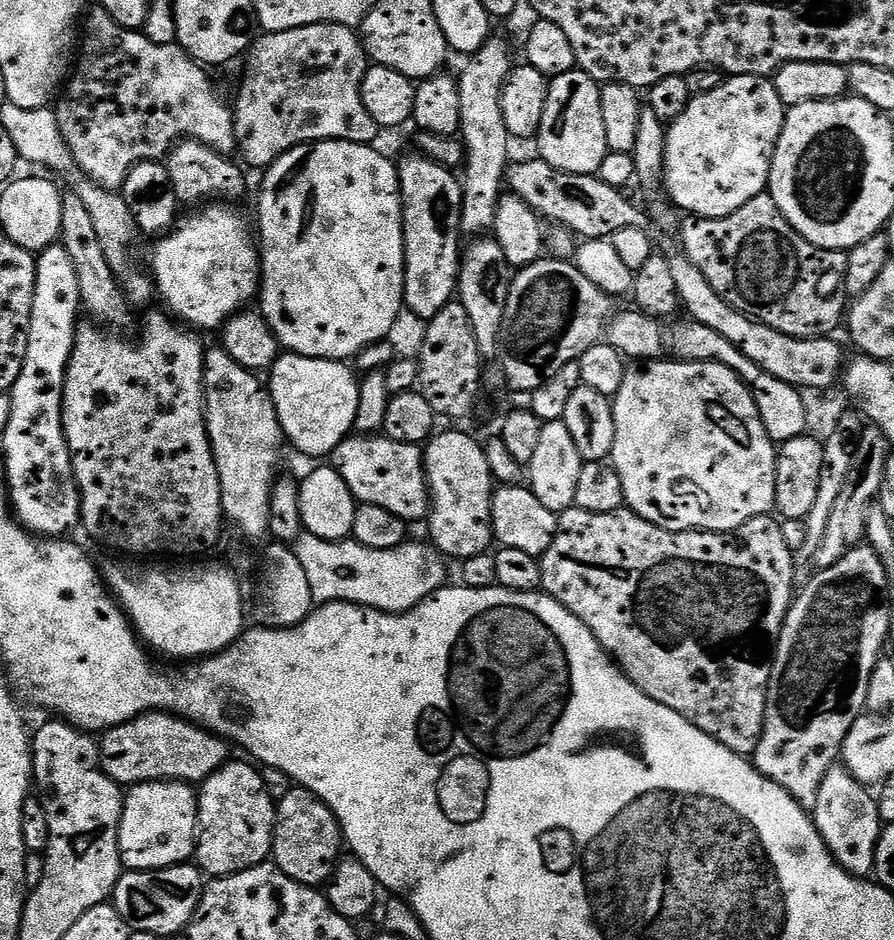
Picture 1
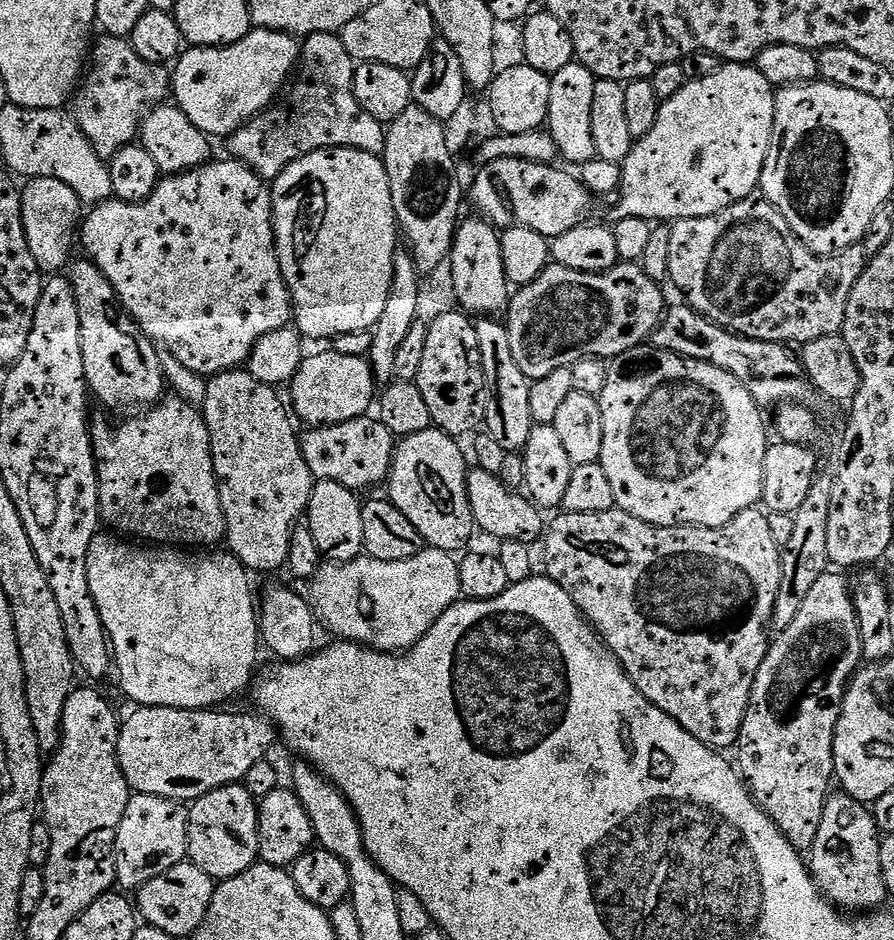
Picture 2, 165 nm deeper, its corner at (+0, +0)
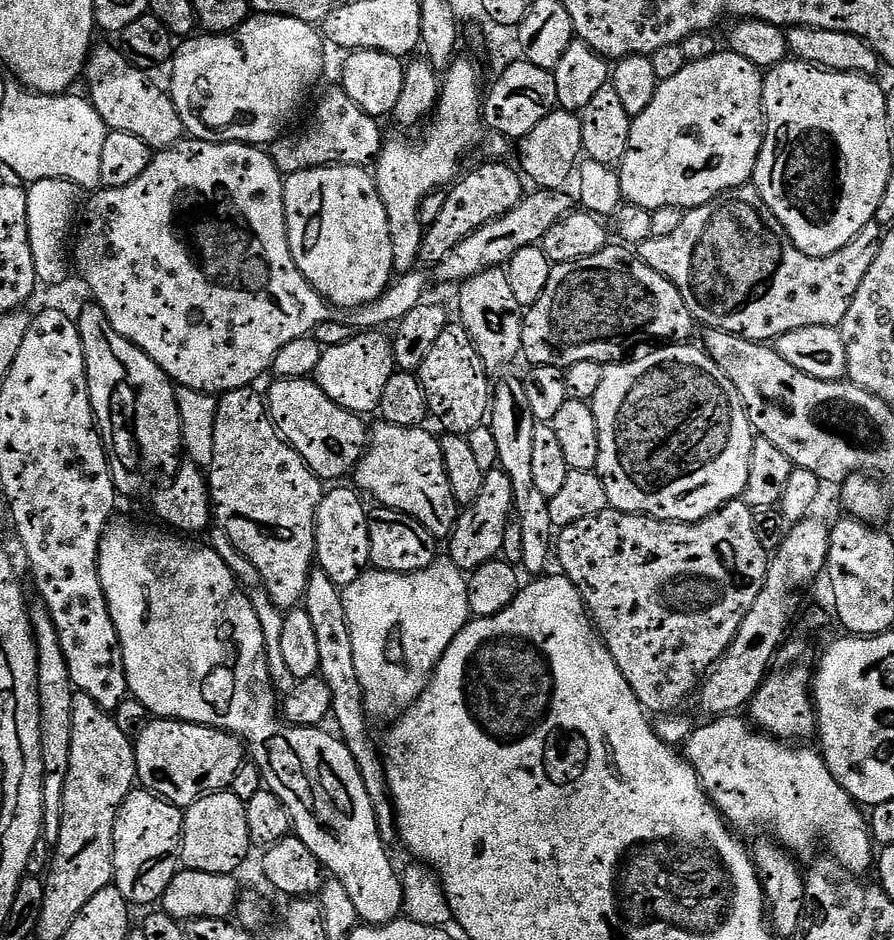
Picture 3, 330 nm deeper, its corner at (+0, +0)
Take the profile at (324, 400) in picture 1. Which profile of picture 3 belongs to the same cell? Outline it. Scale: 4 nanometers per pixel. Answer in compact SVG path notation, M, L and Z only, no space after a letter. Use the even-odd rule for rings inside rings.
M364 330L333 348L324 348L314 373L316 385L338 406L357 414L375 413L382 402L382 390L397 371L393 341L380 330Z

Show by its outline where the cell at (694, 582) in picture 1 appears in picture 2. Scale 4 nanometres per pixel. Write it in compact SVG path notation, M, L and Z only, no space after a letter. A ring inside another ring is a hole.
M617 507L598 514L574 514L561 511L559 515L560 517L553 524L551 521L547 525L546 535L542 540L545 568L543 571L548 579L558 582L562 590L570 594L570 598L578 606L584 619L592 625L596 635L604 641L608 651L620 659L624 673L632 679L634 686L655 708L662 710L670 718L674 718L707 748L725 750L724 748L730 747L731 749L740 739L742 718L746 718L754 678L760 675L760 667L770 647L770 635L768 636L767 628L770 628L773 623L775 599L778 597L782 548L775 544L768 522L769 517L759 507L754 507L742 510L742 514L738 514L721 528L693 528L691 526L659 528L642 522L642 518L634 518L630 514L621 512Z

